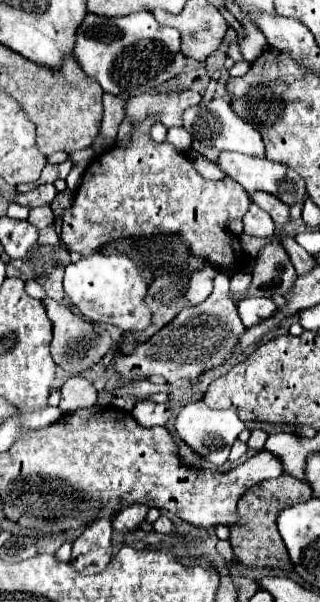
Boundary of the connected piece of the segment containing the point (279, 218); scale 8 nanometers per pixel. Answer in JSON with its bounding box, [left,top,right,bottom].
[250,191,289,233]

